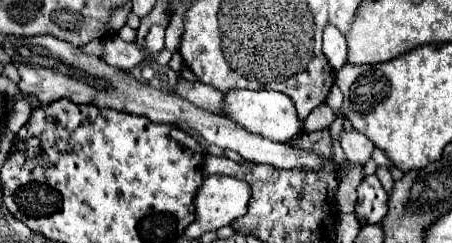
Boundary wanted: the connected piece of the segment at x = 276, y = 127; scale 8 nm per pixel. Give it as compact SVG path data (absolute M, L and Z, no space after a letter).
M233 90L223 96L223 116L233 120L235 124L243 126L245 130L267 136L269 140L279 140L279 142L289 142L293 140L299 130L303 130L303 124L297 118L293 100L281 92L271 92L271 90Z

